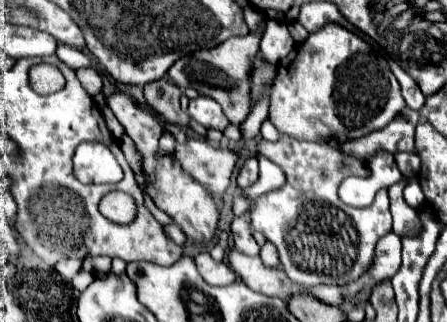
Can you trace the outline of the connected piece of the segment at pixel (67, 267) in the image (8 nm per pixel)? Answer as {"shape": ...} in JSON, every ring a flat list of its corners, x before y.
{"shape":[[74,259,62,260,56,266,56,270,61,274,61,276,63,276,63,280,67,280,69,282,81,268,82,261]]}

